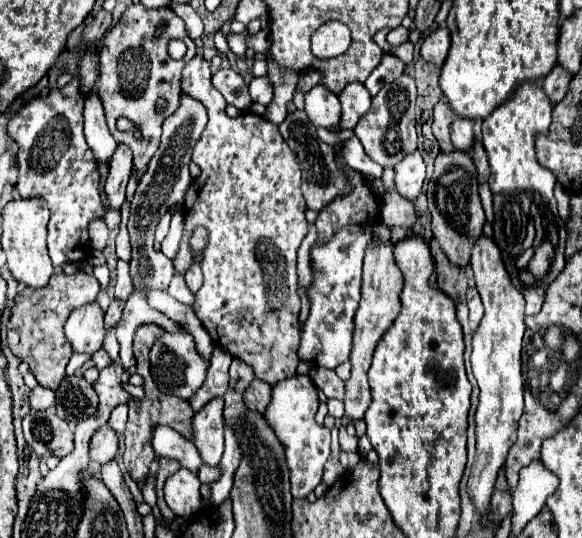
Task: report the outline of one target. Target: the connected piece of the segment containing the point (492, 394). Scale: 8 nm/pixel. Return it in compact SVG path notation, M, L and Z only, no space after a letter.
M482 234L472 248L472 272L478 294L484 302L484 318L472 336L472 372L480 388L480 402L476 410L476 462L468 478L468 494L476 510L484 516L490 506L494 482L500 466L506 460L510 446L516 442L516 420L524 408L524 380L522 380L522 336L524 336L524 296L510 282L504 260L494 238Z

